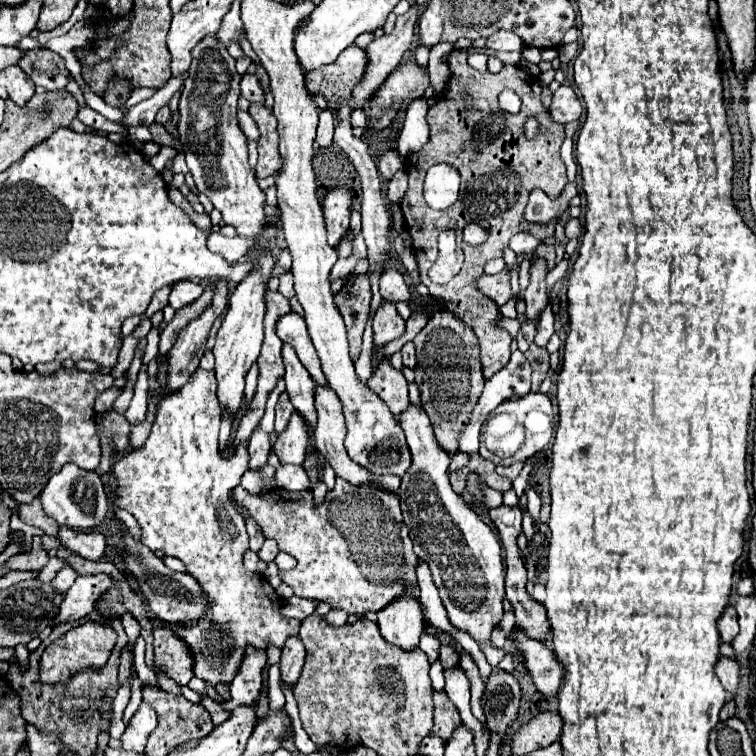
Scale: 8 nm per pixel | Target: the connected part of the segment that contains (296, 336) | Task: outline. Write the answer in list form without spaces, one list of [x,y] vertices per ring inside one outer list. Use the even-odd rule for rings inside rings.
[[[296,312],[284,314],[276,322],[276,332],[282,342],[288,342],[290,346],[294,346],[300,362],[308,368],[308,372],[316,380],[316,384],[326,384],[326,378],[320,370],[320,360],[316,356],[316,350],[312,346],[310,336],[308,336],[308,328],[304,324],[304,316],[300,316]]]

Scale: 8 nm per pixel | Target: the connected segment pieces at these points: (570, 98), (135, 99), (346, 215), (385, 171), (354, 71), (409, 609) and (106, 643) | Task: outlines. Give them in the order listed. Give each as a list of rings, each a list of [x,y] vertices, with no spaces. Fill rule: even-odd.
[[[562,84],[552,96],[552,104],[550,104],[552,118],[560,124],[568,124],[572,120],[578,120],[582,116],[582,112],[584,112],[584,108],[582,108],[580,98],[576,96],[574,88],[568,84]]]
[[[137,88],[135,89],[130,98],[126,101],[126,104],[123,106],[123,111],[127,110],[131,106],[142,102],[150,97],[152,97],[157,92],[156,89],[148,89],[148,88]]]
[[[340,186],[330,190],[322,202],[330,246],[336,246],[340,238],[350,230],[350,204],[352,204],[350,186]]]
[[[386,150],[378,160],[378,172],[384,180],[392,180],[392,176],[402,168],[402,158],[396,150]]]
[[[350,44],[340,54],[340,62],[326,64],[324,68],[304,74],[308,94],[314,98],[316,92],[320,92],[330,106],[336,106],[340,104],[340,100],[348,100],[348,96],[352,96],[352,88],[364,78],[366,66],[366,50]]]
[[[412,584],[404,586],[404,594],[392,604],[384,606],[378,616],[380,634],[390,642],[404,650],[412,650],[418,646],[418,638],[424,630],[424,618],[420,610],[420,602],[414,596]]]
[[[84,622],[72,630],[68,630],[64,636],[60,636],[56,642],[52,642],[42,658],[40,658],[40,682],[44,684],[58,684],[58,682],[64,682],[64,680],[70,680],[72,676],[78,674],[78,670],[84,670],[84,668],[92,668],[92,670],[100,670],[112,648],[114,648],[114,642],[116,642],[116,632],[112,630],[112,626],[108,624],[102,624],[102,622]]]

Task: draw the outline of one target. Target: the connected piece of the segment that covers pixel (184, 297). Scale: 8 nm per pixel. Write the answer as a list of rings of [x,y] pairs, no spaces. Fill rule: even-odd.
[[[188,280],[176,282],[172,286],[172,292],[170,292],[170,306],[178,310],[186,304],[192,304],[192,300],[196,300],[200,294],[202,294],[200,284],[194,284],[194,282],[188,282]]]

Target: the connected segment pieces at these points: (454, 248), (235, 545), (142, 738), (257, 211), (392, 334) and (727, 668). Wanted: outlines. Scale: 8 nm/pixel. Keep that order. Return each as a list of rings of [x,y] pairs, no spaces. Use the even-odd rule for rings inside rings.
[[[452,230],[440,232],[440,236],[438,236],[438,250],[440,250],[440,256],[434,262],[434,266],[430,268],[428,276],[436,284],[446,284],[460,272],[462,262],[464,262],[464,252],[458,246],[456,232],[452,232]]]
[[[200,368],[200,374],[192,374],[178,392],[166,394],[160,400],[156,420],[152,422],[152,430],[144,446],[128,452],[114,464],[114,472],[118,476],[116,504],[128,510],[142,526],[142,544],[150,550],[162,550],[166,556],[182,560],[188,568],[188,574],[192,574],[202,584],[208,600],[214,602],[212,610],[208,610],[196,626],[172,626],[172,630],[178,632],[180,638],[192,648],[194,674],[212,686],[220,682],[232,682],[246,644],[266,648],[270,642],[282,648],[288,636],[298,636],[298,628],[302,624],[302,620],[284,618],[280,614],[282,600],[278,598],[276,590],[260,574],[246,572],[242,566],[242,554],[248,550],[248,534],[244,516],[234,506],[230,492],[240,484],[240,476],[248,470],[248,440],[237,446],[237,454],[231,459],[222,458],[218,452],[218,426],[220,404],[216,400],[216,372]]]
[[[142,702],[138,712],[134,714],[134,718],[130,720],[130,726],[126,728],[126,732],[120,738],[122,748],[132,750],[132,752],[144,752],[146,738],[152,732],[152,728],[156,728],[156,712],[148,704]]]
[[[216,34],[206,36],[204,40],[200,40],[200,46],[194,48],[194,56],[192,56],[192,64],[188,70],[188,80],[184,82],[184,90],[180,96],[180,142],[184,146],[186,152],[186,164],[190,168],[190,174],[194,176],[196,188],[198,192],[206,194],[210,198],[210,202],[214,204],[214,208],[222,214],[222,220],[230,226],[236,228],[238,236],[244,238],[252,238],[256,240],[256,236],[260,236],[260,232],[268,226],[268,222],[264,220],[264,208],[266,208],[266,196],[264,190],[258,186],[258,180],[254,176],[254,172],[248,166],[248,138],[244,136],[244,132],[240,130],[238,124],[238,116],[236,116],[236,102],[240,96],[240,74],[234,68],[234,58],[226,52],[226,48],[220,44],[220,40],[216,40]],[[200,110],[206,110],[210,114],[210,122],[196,122],[196,116]]]
[[[382,300],[382,304],[378,306],[378,310],[372,318],[372,328],[374,328],[374,344],[384,346],[386,342],[400,338],[404,334],[406,322],[398,314],[396,304]]]
[[[722,656],[718,660],[718,664],[716,664],[716,676],[720,678],[720,682],[726,688],[726,692],[736,696],[738,684],[740,684],[740,666],[738,666],[738,662],[732,660],[732,658]]]

